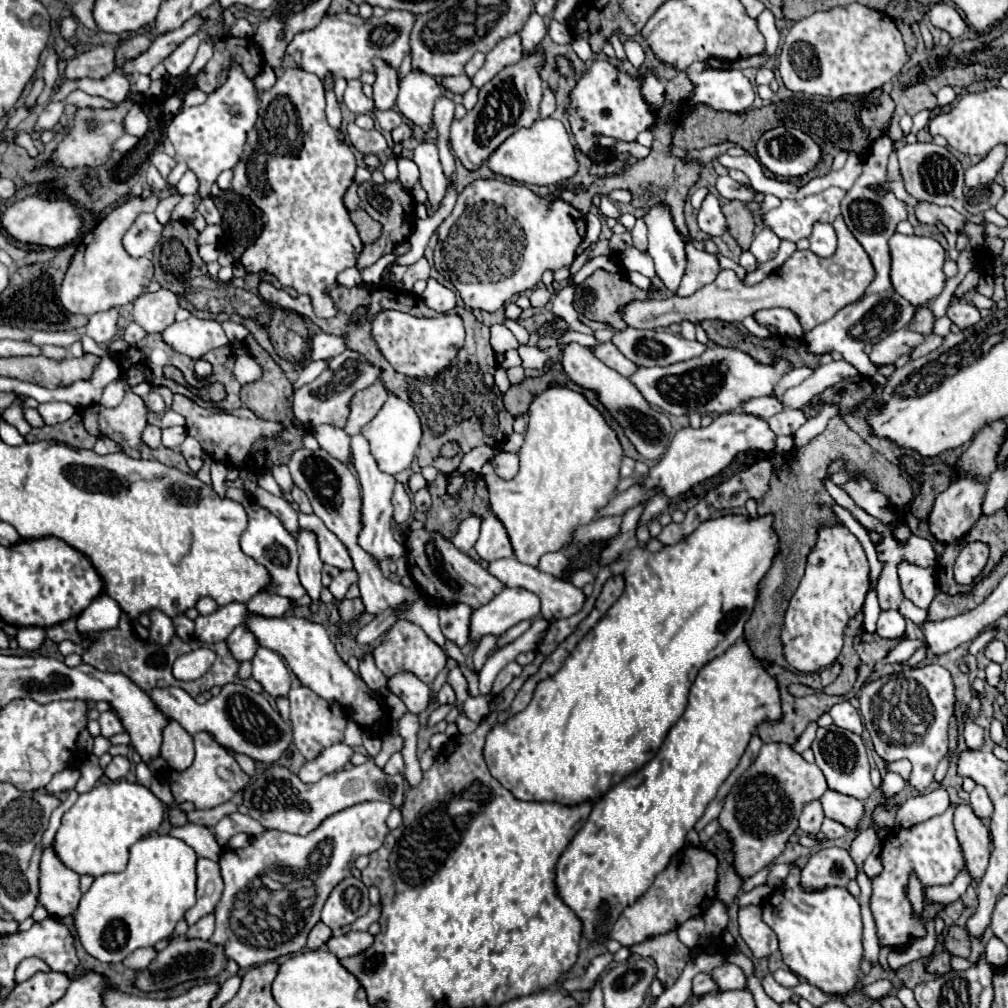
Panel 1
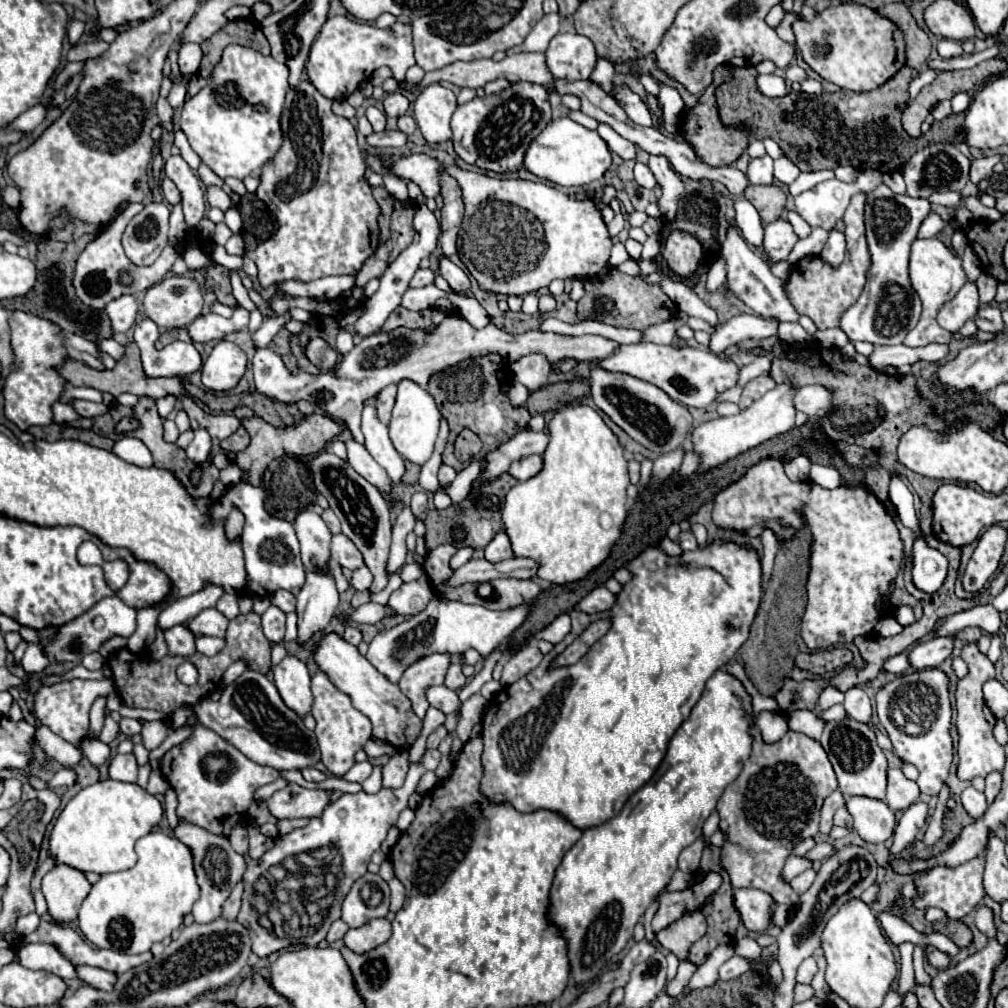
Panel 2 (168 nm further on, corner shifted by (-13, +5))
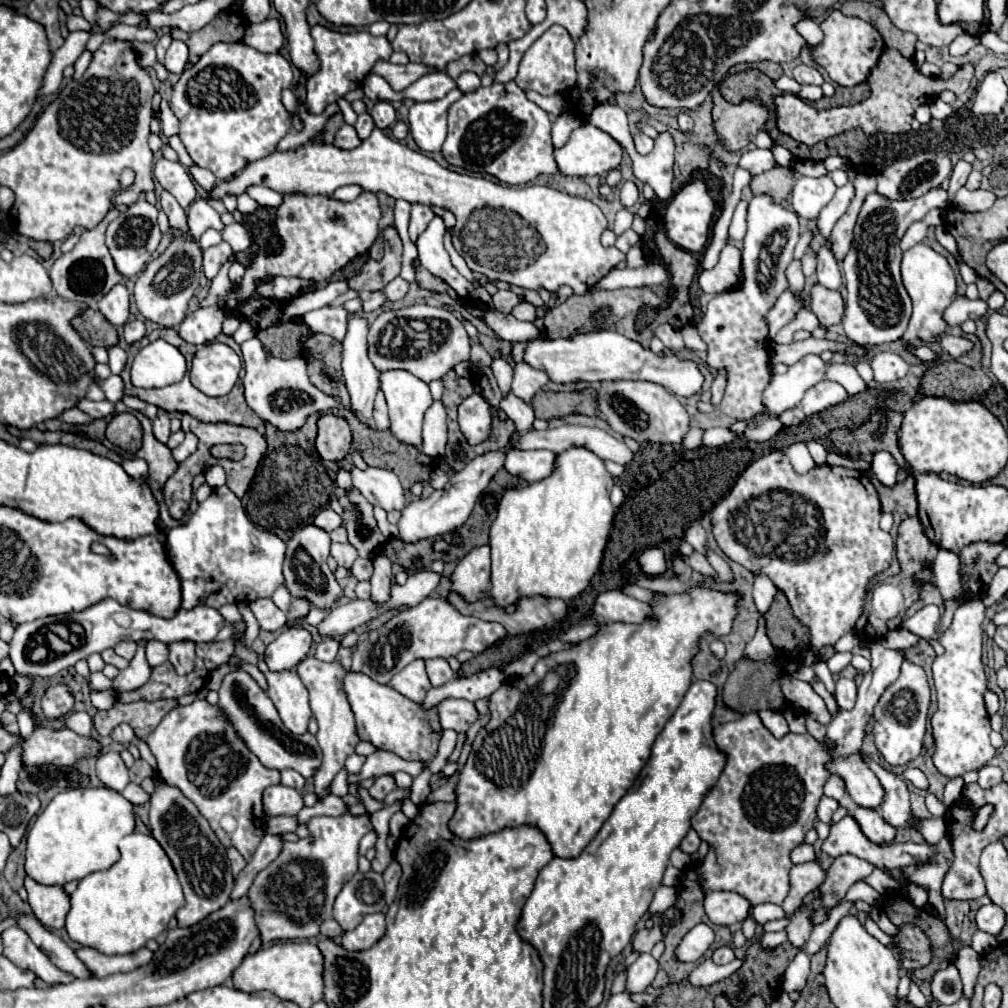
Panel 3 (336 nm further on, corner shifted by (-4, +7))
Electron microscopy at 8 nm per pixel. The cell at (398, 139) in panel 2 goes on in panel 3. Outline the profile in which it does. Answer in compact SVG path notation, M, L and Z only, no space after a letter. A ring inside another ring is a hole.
M344 124L344 126L338 130L336 138L334 138L334 146L340 148L340 150L352 150L352 148L356 148L358 144L360 144L360 140L358 140L358 136L356 136L356 130L354 130L352 126L348 126L348 124Z

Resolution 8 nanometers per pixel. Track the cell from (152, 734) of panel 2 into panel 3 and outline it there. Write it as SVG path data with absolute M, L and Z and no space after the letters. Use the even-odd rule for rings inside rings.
M136 742L136 744L138 744L142 758L152 766L154 778L160 782L150 798L150 830L152 830L152 836L156 838L156 842L168 854L174 870L178 874L178 880L182 884L186 906L176 912L176 918L178 918L180 928L188 928L188 926L204 920L208 914L220 910L230 900L234 878L232 878L232 870L228 864L226 848L220 844L220 840L212 832L208 820L198 812L198 808L178 788L172 788L172 784L164 782L158 776L156 760L154 760L152 752L148 750L146 742Z

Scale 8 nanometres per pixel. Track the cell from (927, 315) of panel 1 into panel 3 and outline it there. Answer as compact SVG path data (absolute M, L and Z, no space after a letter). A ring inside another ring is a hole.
M956 296L956 300L946 308L944 320L948 326L960 326L966 320L978 320L988 314L988 304L982 300L968 300L966 296Z

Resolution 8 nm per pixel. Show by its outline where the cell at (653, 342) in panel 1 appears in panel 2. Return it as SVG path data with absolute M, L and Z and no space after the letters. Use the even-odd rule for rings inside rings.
M737 316L731 318L725 326L715 330L709 340L709 350L715 354L723 354L725 348L743 340L765 340L777 334L777 320L759 318L759 316Z

